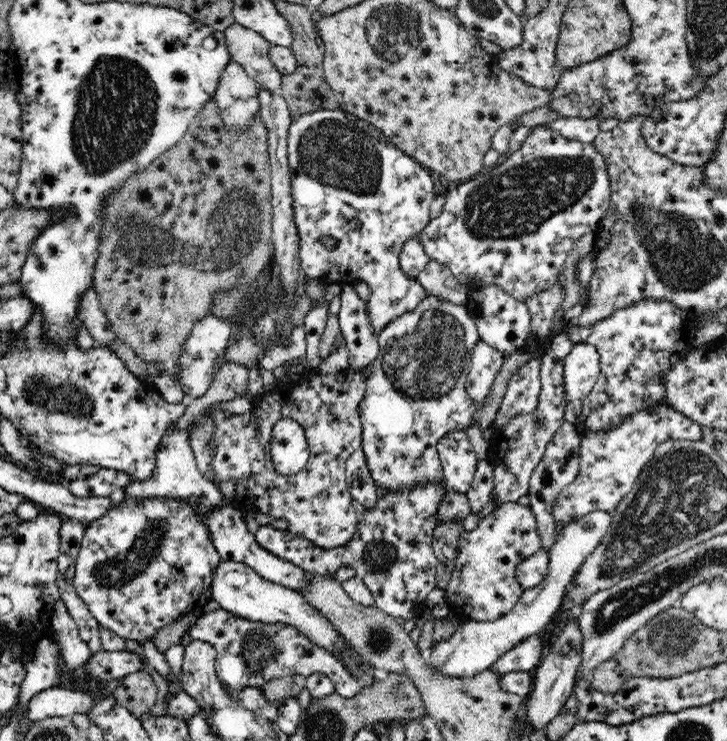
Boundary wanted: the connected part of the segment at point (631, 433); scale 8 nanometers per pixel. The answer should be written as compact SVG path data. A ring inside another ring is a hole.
M664 402L638 410L617 427L605 431L583 432L582 420L578 424L582 433L579 450L578 476L562 489L553 504L552 514L557 526L568 523L595 510L613 511L637 484L642 468L653 458L656 448L666 440L702 441L702 425L671 408Z

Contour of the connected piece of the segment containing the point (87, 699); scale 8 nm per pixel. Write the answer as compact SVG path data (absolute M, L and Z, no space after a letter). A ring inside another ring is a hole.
M52 686L28 701L28 719L36 722L48 717L84 714L97 701L95 694Z

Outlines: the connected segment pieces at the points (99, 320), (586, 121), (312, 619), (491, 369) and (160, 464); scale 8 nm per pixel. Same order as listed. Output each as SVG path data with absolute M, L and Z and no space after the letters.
M93 287L90 290L86 289L79 300L81 301L79 302L77 318L84 323L88 333L92 335L94 346L110 349L112 342L118 338L99 307L98 295Z
M560 117L544 125L552 131L562 133L566 138L582 143L594 143L600 134L600 121L596 118Z
M221 561L216 566L214 580L212 582L212 598L218 606L246 619L252 623L288 625L303 634L312 644L325 648L333 654L337 654L343 662L343 667L350 674L358 672L360 666L364 666L365 660L354 651L343 635L322 616L318 610L308 604L298 591L290 590L281 584L274 584L256 574L247 564L230 561Z
M482 340L475 345L473 352L470 352L465 388L476 408L486 400L492 390L494 378L498 376L498 372L501 372L507 356Z
M174 424L170 425L162 437L156 460L156 468L152 478L144 480L144 482L132 482L131 485L124 488L126 496L132 496L137 499L150 497L194 498L198 504L209 509L231 504L226 502L226 498L220 492L217 482L207 481L203 478L189 443L188 431L175 427Z

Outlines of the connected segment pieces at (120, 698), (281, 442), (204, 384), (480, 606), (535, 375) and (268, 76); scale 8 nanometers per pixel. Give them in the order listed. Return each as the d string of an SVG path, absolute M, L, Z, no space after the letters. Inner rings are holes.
M142 670L123 676L114 689L113 696L118 704L140 718L156 704L157 690L154 679L147 671Z
M281 419L271 432L272 471L283 476L300 472L309 459L305 432L294 420Z
M207 314L202 320L194 323L188 340L182 348L182 356L178 360L178 369L180 369L180 388L188 399L200 398L204 394L208 393L210 386L213 384L215 378L215 372L218 369L220 363L219 358L229 348L228 340L230 338L230 332L232 332L231 324Z
M517 502L502 503L472 531L463 530L451 561L452 576L445 590L451 614L459 622L492 623L509 613L524 592L515 576L518 563L540 549L535 514L529 506Z
M531 359L510 378L508 388L494 418L494 431L506 427L513 419L536 412L541 392L541 360Z
M236 22L223 30L223 33L231 60L241 64L248 76L264 89L281 94L283 75L269 57L272 44L266 37Z

